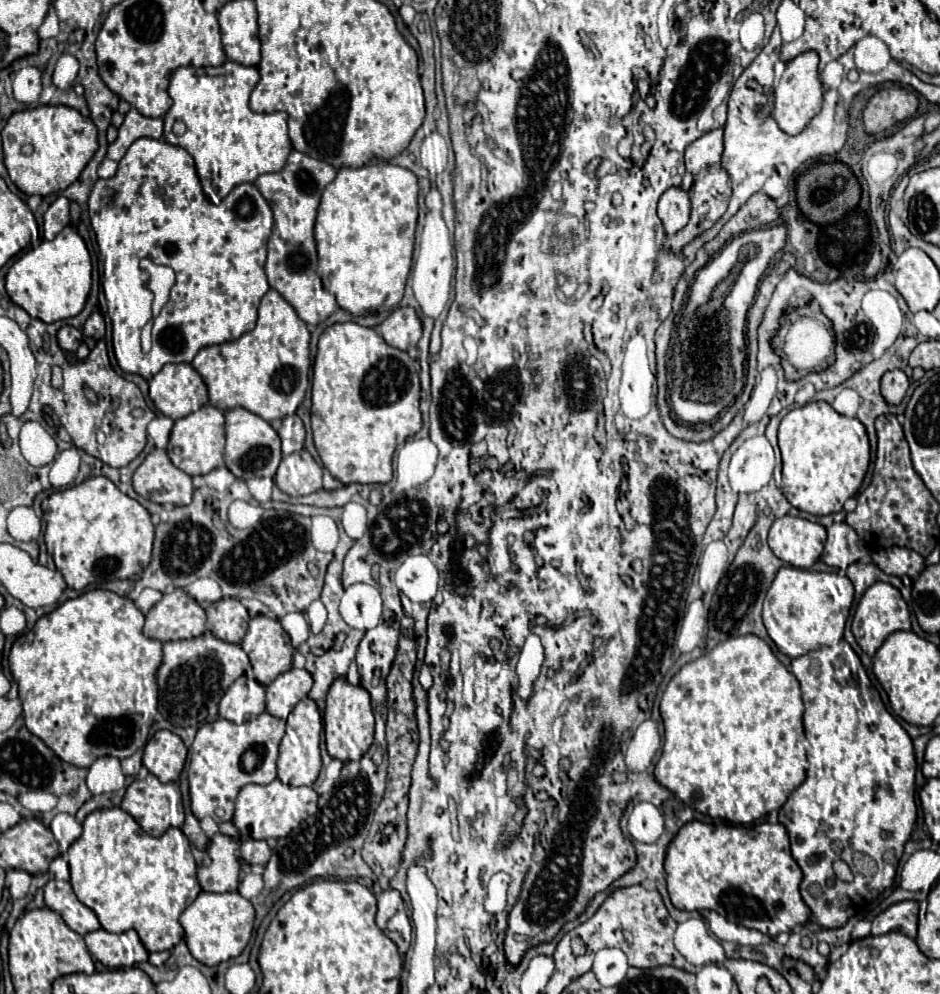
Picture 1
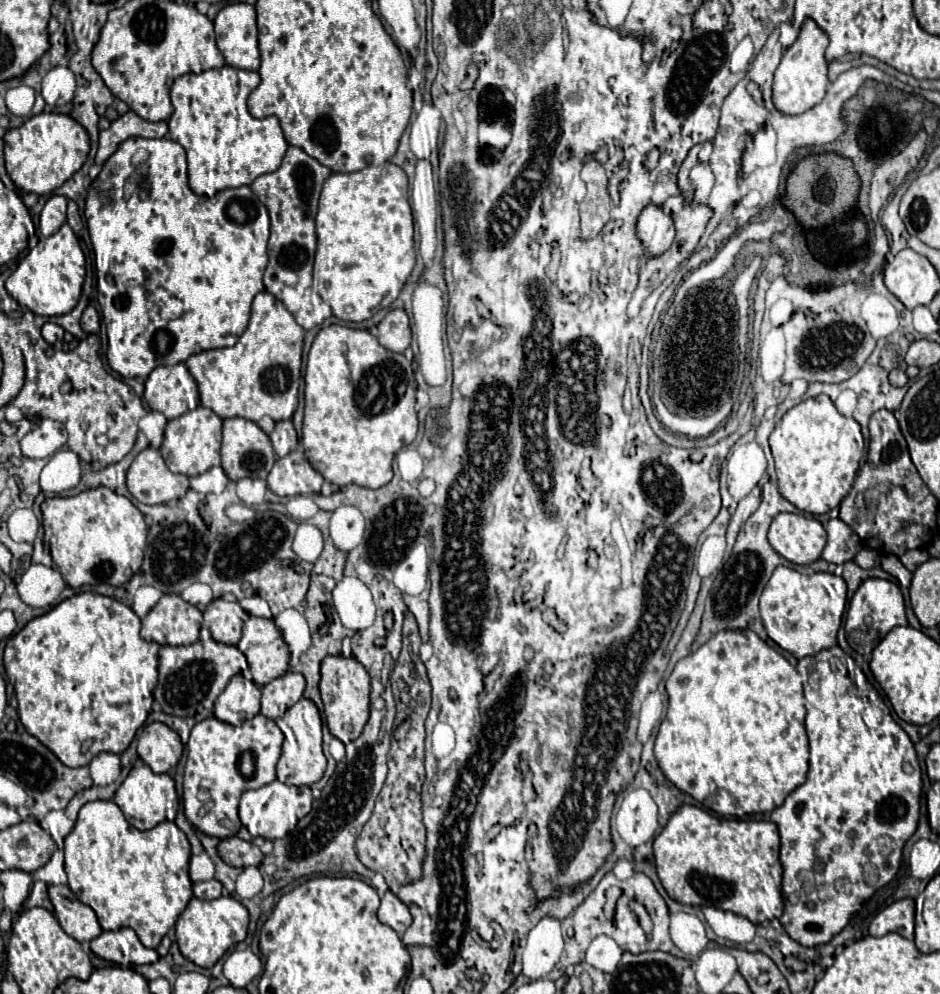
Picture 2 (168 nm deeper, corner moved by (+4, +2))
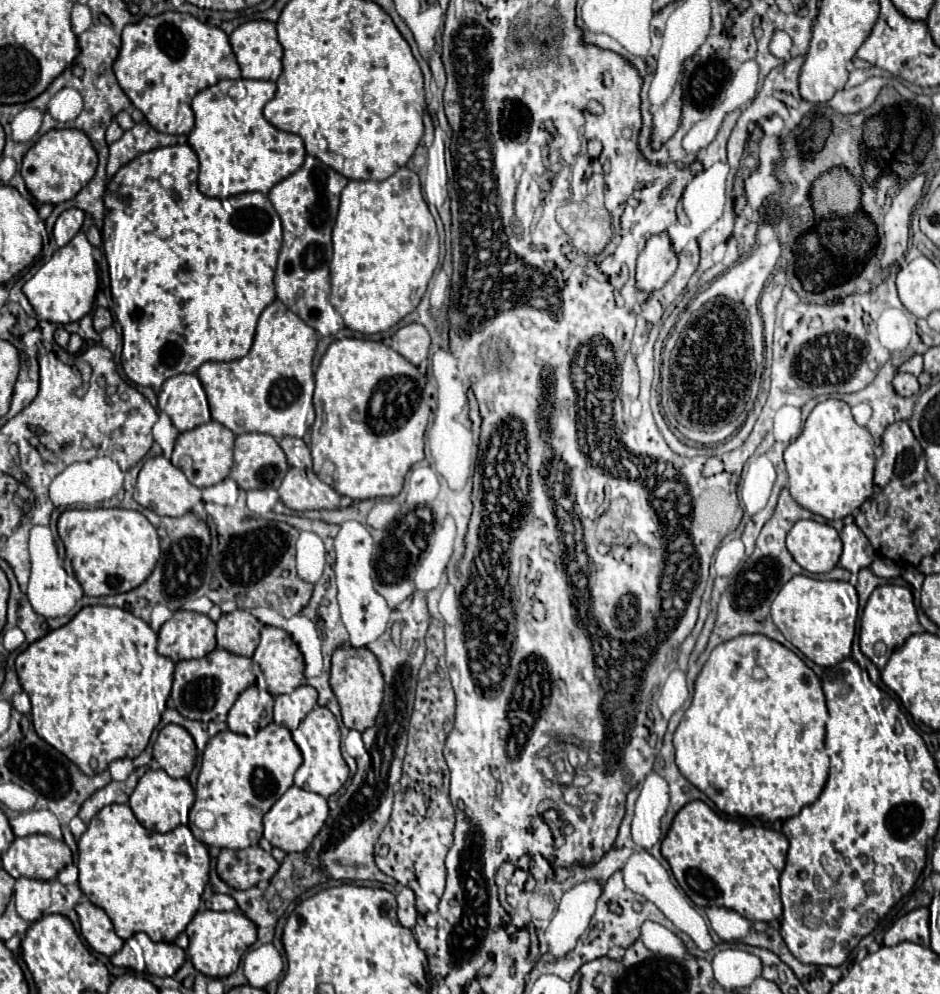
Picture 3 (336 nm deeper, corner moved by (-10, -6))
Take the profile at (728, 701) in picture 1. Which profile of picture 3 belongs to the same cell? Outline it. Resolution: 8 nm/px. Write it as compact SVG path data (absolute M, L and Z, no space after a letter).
M742 634L738 638L732 638L728 642L722 642L716 646L708 658L708 662L702 666L700 674L696 676L694 682L694 698L688 710L684 712L684 718L680 720L676 732L674 732L674 748L676 748L676 766L682 772L682 776L694 784L698 790L702 790L720 812L728 814L730 818L758 818L760 822L776 822L776 820L786 820L796 816L804 806L812 804L828 778L828 756L824 752L824 724L828 720L828 710L822 694L822 684L820 678L786 646L780 642L774 642L762 634Z

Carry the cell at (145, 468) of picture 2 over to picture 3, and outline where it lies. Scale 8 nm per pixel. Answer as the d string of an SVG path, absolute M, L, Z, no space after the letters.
M154 456L144 462L144 466L138 474L134 500L138 504L154 510L160 516L182 516L182 514L190 512L194 508L194 504L202 502L202 492L194 484L190 484L188 478L184 476L184 472L178 466L174 466L168 458Z

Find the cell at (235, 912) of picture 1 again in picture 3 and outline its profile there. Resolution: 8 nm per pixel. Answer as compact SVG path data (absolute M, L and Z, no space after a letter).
M204 910L204 912L198 912L192 918L192 922L188 924L186 934L190 938L188 956L194 964L194 968L206 976L212 976L212 978L222 978L222 976L236 972L242 954L258 940L256 924L240 910L232 910L232 912Z

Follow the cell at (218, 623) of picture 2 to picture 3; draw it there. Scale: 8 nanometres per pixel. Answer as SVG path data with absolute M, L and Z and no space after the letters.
M246 610L222 614L216 622L218 648L240 656L252 656L260 640L260 622Z

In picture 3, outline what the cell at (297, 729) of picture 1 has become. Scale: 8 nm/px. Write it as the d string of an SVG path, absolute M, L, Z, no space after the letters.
M316 706L292 732L292 738L303 757L302 766L294 774L294 786L316 792L324 798L338 792L348 778L348 766L340 754L340 730L338 730L338 722L334 714L330 714L330 710L322 706Z

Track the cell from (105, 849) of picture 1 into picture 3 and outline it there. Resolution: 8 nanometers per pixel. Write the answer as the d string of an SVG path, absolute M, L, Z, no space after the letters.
M110 804L92 818L88 830L78 840L78 868L80 890L94 906L106 910L122 940L146 932L154 942L174 942L200 908L200 898L210 872L210 856L206 846L192 836L188 826L178 826L166 834L150 832L134 818L126 804Z

